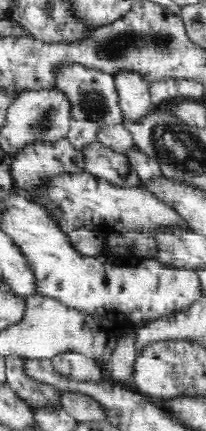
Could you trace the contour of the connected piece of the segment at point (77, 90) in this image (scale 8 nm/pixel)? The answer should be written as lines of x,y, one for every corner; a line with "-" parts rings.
77,63
62,65
56,75
56,87
70,102
70,129
66,139
74,149
83,152
90,143
96,143
99,140
99,134
103,128
123,124
119,107
119,91
114,76

